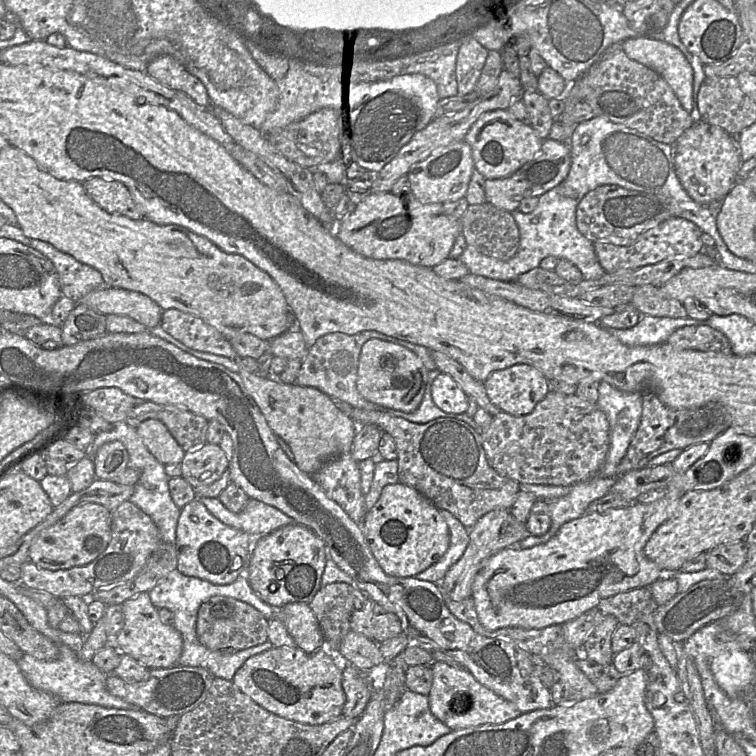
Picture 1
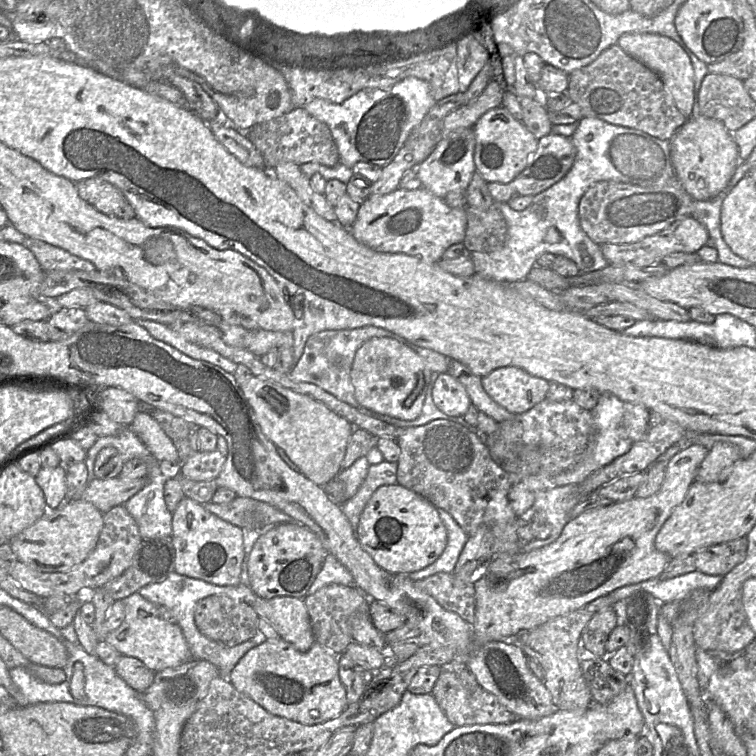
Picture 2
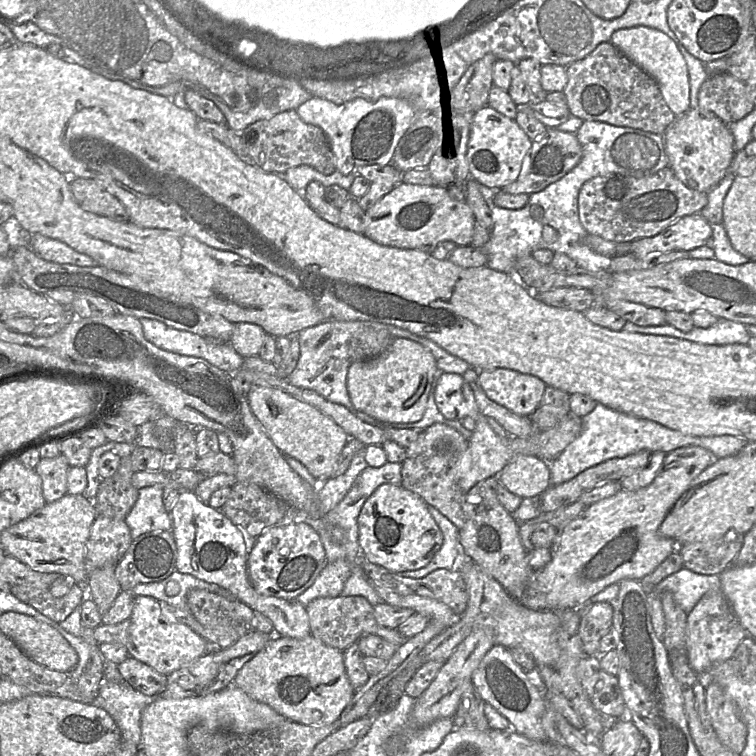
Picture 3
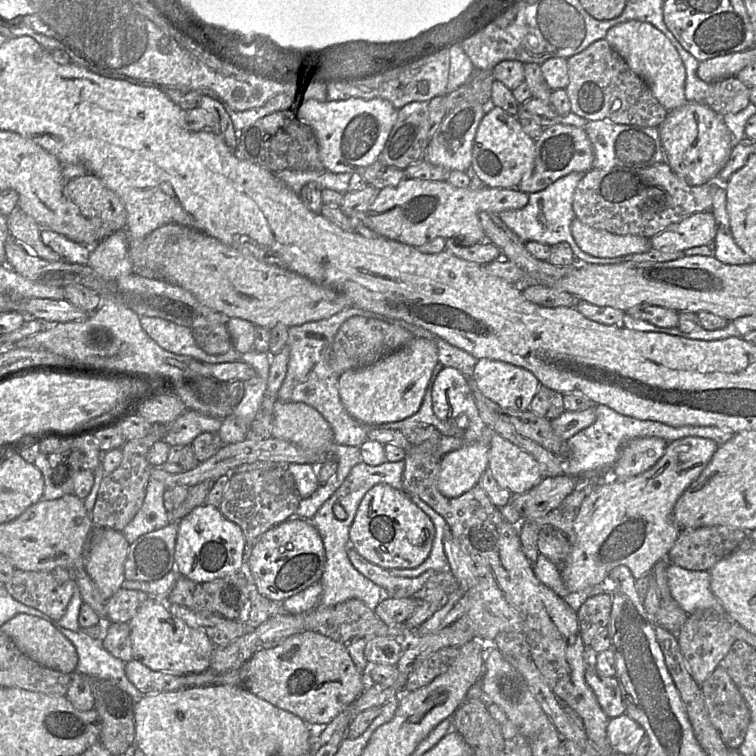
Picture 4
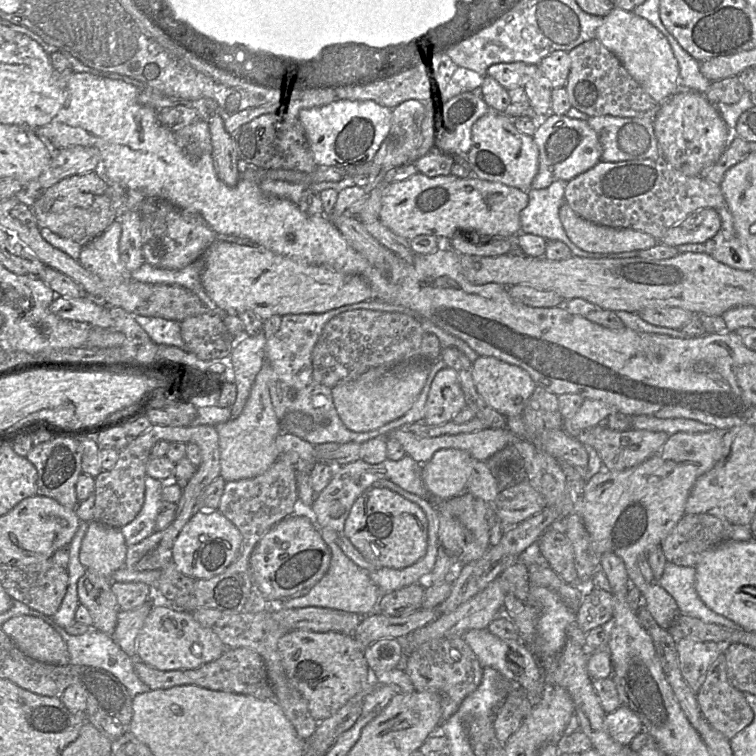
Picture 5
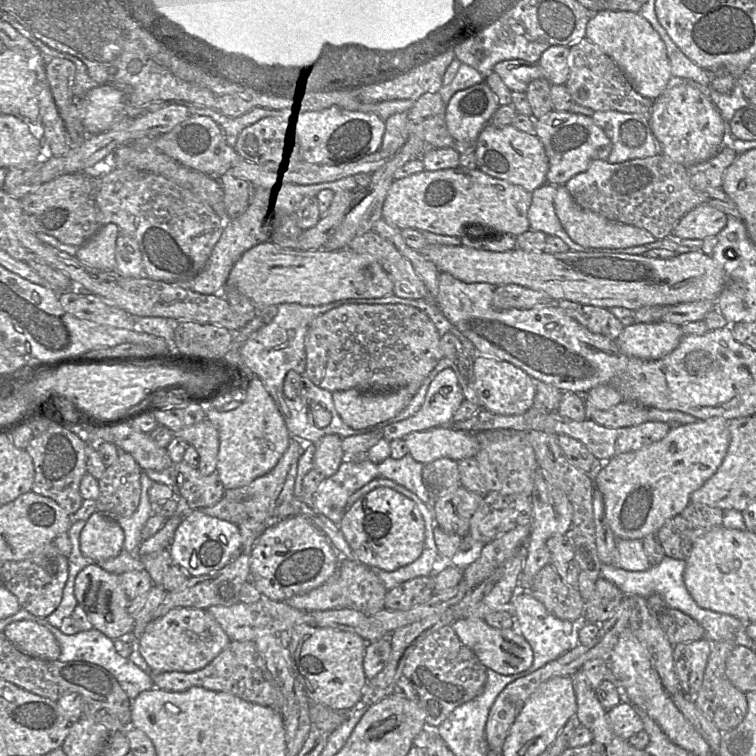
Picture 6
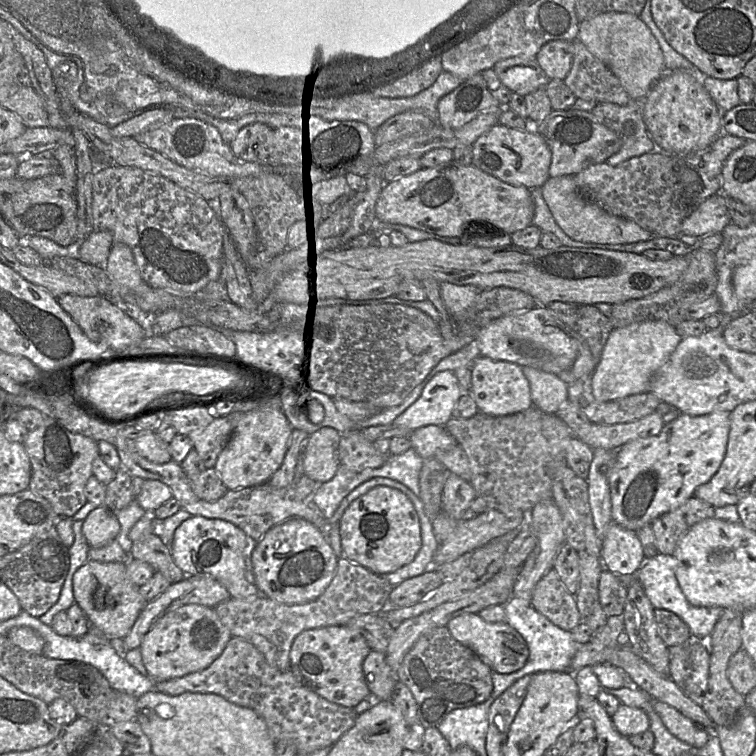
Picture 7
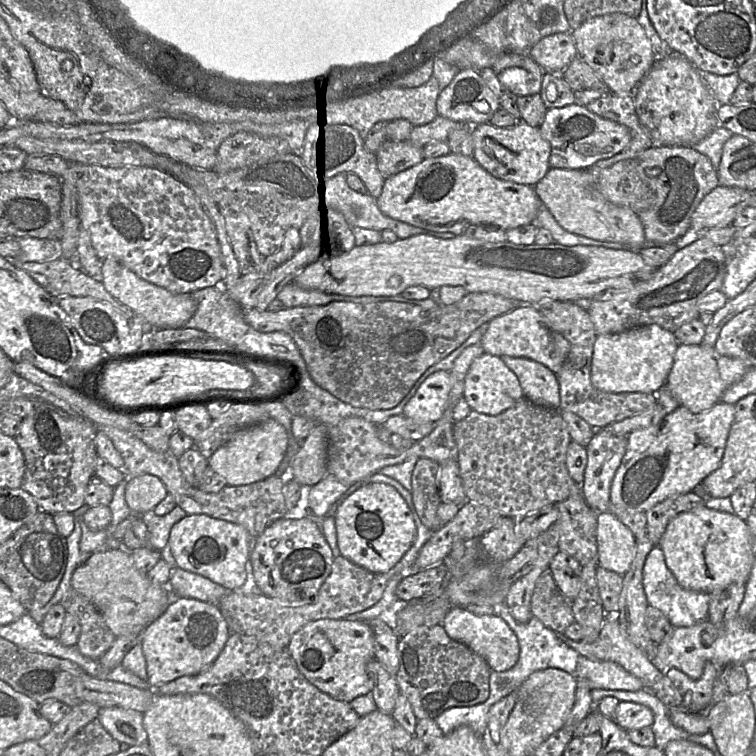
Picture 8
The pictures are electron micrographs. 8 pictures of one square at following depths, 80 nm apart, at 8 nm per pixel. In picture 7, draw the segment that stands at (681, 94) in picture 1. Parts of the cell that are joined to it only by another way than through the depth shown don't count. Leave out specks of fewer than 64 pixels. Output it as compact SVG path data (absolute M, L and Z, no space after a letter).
M608 12L581 21L577 40L611 69L634 100L643 100L667 71L660 45L640 16Z

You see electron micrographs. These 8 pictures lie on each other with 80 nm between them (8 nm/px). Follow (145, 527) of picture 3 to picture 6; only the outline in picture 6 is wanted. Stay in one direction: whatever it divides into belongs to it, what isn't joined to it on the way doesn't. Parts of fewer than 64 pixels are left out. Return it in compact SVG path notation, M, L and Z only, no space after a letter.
M142 471L141 478L141 497L136 511L129 517L117 520L124 532L123 548L129 553L136 553L138 546L143 541L141 532L146 521L153 515L154 505L149 500L149 489L153 481Z

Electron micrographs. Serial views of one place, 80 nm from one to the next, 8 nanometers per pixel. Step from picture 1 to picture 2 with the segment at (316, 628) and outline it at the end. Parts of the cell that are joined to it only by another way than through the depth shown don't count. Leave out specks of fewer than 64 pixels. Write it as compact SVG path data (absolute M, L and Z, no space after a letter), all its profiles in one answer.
M255 596L252 608L259 617L264 618L272 624L280 638L292 644L297 650L307 652L316 642L308 610L302 598L274 597L265 599Z

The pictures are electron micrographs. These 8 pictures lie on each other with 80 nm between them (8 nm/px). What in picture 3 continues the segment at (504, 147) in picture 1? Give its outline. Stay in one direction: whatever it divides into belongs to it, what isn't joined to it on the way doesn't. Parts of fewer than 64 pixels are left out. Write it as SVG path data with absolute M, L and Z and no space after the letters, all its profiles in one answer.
M487 106L474 114L470 140L470 177L492 190L515 182L533 141L515 120Z

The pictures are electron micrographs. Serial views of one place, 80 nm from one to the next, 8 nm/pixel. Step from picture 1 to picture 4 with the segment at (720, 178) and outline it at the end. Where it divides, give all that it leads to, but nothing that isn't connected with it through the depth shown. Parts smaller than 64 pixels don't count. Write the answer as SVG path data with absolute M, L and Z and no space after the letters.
M686 102L668 111L666 119L657 129L665 161L674 174L690 186L699 186L716 178L727 163L733 149L731 132L723 116L703 102Z

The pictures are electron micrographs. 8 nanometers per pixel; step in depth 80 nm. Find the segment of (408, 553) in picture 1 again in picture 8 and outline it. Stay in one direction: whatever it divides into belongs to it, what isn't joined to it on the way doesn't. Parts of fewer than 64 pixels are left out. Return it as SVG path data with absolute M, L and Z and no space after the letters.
M369 483L350 494L334 516L341 556L375 574L388 573L413 545L417 528L402 495L385 483Z

